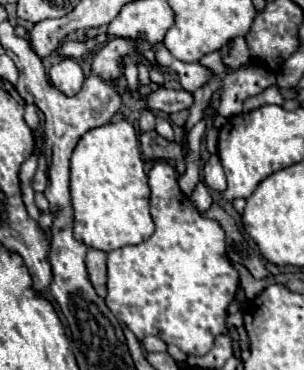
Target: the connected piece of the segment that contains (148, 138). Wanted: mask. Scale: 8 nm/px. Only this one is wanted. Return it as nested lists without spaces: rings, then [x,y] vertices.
[[[143,131],[139,141],[145,159],[171,159],[175,161],[176,170],[178,169],[181,175],[184,173],[186,166],[183,151],[177,143],[159,137],[157,131]]]

